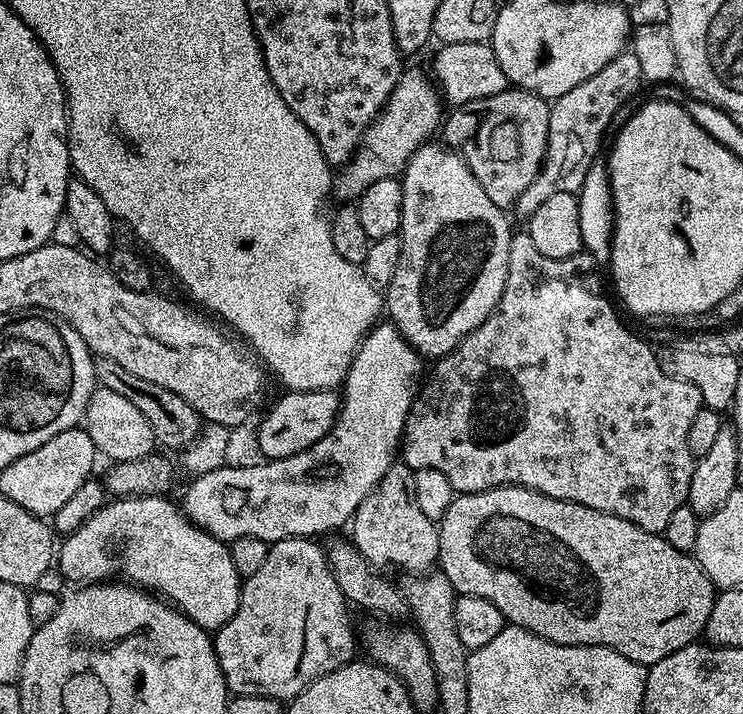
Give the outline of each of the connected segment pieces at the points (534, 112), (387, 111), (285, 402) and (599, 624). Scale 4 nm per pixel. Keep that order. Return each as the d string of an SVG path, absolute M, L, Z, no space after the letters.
M512 86L507 92L471 100L453 107L451 111L442 124L443 143L449 149L458 150L482 190L486 190L490 202L499 208L509 209L520 191L532 181L544 159L548 145L549 101Z
M412 68L401 71L400 80L392 87L382 107L379 109L378 115L373 119L372 123L365 128L364 133L359 138L359 143L355 146L354 158L349 159L347 163L339 169L340 173L335 173L334 190L344 202L352 202L361 196L370 186L374 186L374 182L382 182L382 178L396 178L403 173L408 167L408 160L412 155L420 149L420 145L429 139L428 136L432 131L439 129L442 124L442 112L440 116L440 100L436 97L437 89L434 87L433 81L423 76L418 69Z
M319 388L313 392L288 390L283 394L285 396L269 410L268 417L258 429L260 449L268 460L283 460L316 444L336 425L336 417L340 414L342 396L339 391Z
M505 486L491 488L485 492L466 492L453 499L450 510L438 522L440 533L440 551L438 553L438 568L452 584L453 592L461 596L477 596L486 598L502 610L505 621L515 624L515 627L525 628L542 638L551 640L554 644L578 646L579 644L597 644L618 650L626 658L645 666L656 664L662 658L682 650L687 644L693 643L703 633L706 618L710 618L710 610L714 610L714 602L718 589L712 579L702 570L695 555L674 550L663 535L647 532L614 514L606 514L602 510L594 510L590 506L575 504L569 500L559 500L543 496L530 488Z

